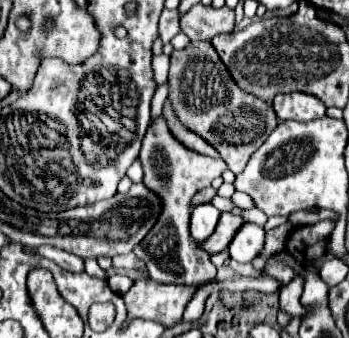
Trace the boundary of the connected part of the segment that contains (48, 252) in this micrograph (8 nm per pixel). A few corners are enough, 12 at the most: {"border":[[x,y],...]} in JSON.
{"border":[[41,246],[27,252],[53,260],[69,272],[85,272],[83,258],[57,250]]}

